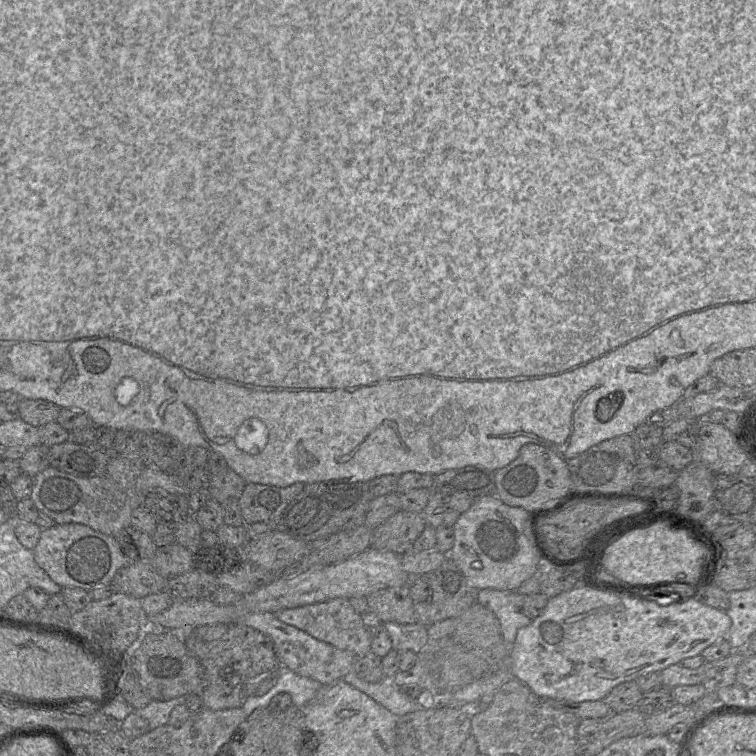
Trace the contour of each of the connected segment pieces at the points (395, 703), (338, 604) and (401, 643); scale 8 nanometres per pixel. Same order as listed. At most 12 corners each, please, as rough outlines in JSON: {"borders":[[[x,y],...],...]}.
{"borders":[[[351,671],[342,680],[396,717],[424,709],[391,679],[366,682]],[[347,598],[276,611],[356,658],[373,635]],[[383,623],[397,651],[419,653],[428,643],[420,623]]]}

